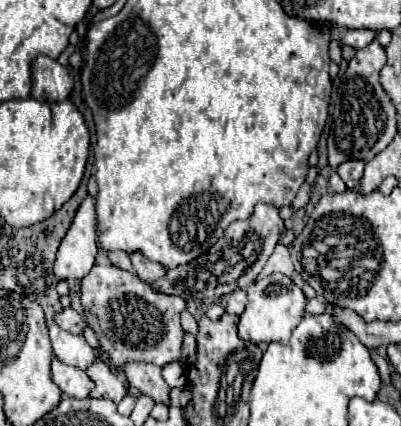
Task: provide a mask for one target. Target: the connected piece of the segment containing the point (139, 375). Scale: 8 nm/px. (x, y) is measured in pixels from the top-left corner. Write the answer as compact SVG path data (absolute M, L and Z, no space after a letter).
M131 362L125 366L125 376L129 386L135 386L141 394L153 398L157 404L169 406L171 388L161 376L161 368L143 362Z

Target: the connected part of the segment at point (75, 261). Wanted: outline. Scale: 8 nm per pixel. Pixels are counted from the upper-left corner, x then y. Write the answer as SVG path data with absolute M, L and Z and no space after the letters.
M91 194L85 196L81 206L75 212L71 228L61 240L57 260L55 260L55 276L61 280L81 280L95 264L97 254L97 220L95 220L95 198Z

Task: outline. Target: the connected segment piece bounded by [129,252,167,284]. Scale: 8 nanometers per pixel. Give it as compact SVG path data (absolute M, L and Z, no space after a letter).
M131 252L129 256L131 256L133 270L135 270L135 274L137 274L141 280L145 280L145 282L151 284L151 282L157 282L157 280L165 278L165 274L167 274L165 266L147 260L147 258L145 258L143 254L139 254L139 252Z

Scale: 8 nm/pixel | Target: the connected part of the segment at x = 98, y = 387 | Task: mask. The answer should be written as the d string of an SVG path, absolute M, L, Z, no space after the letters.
M95 348L95 362L87 368L87 374L95 382L95 390L91 392L91 398L109 398L115 404L119 404L121 398L127 394L127 386L125 386L125 392L123 392L125 382L121 382L109 370L109 366L101 360L101 354L99 354L97 348Z

